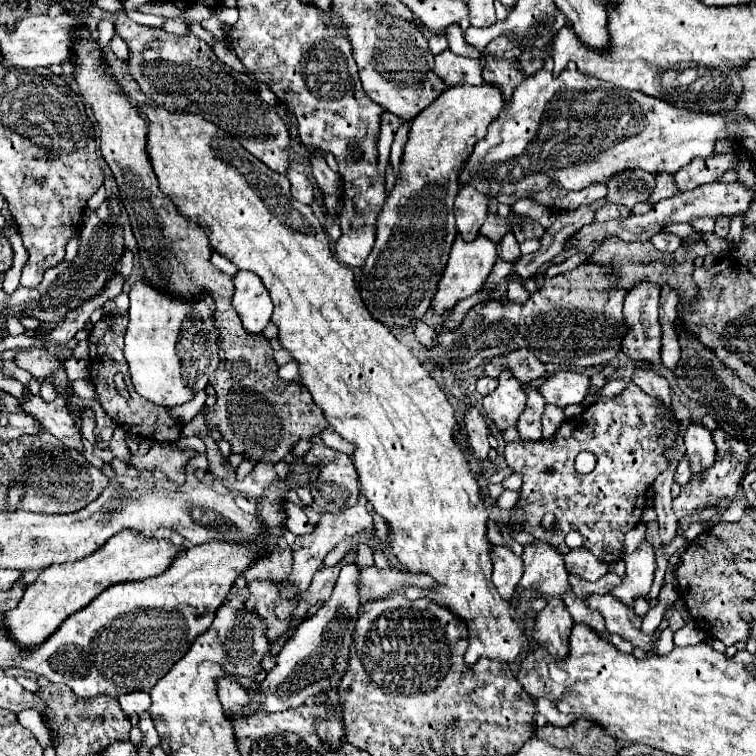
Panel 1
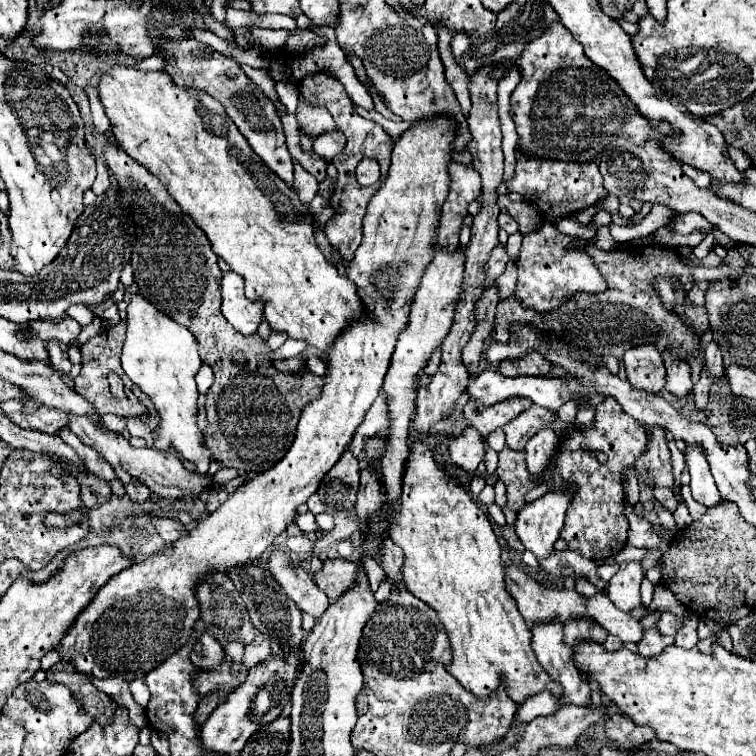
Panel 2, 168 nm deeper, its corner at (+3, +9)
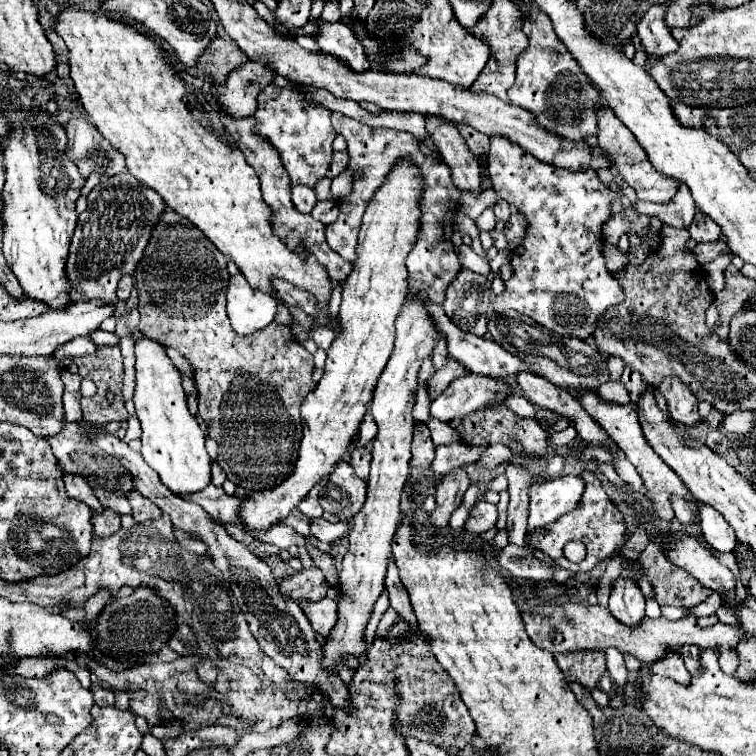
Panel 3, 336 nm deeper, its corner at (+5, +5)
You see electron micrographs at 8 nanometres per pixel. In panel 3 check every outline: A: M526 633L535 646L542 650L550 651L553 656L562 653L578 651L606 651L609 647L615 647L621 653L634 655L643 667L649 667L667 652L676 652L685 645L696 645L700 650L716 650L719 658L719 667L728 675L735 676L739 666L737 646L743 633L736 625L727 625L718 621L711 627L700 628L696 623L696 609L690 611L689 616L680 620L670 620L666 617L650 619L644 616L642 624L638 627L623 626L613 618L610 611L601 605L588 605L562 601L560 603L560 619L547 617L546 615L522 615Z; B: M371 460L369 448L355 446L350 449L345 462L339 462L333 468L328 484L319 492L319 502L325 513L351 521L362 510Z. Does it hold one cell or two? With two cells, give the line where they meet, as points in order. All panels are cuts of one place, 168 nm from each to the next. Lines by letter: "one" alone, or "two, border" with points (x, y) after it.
A: one
B: two, border (347, 457), (349, 465), (354, 472), (366, 480)

